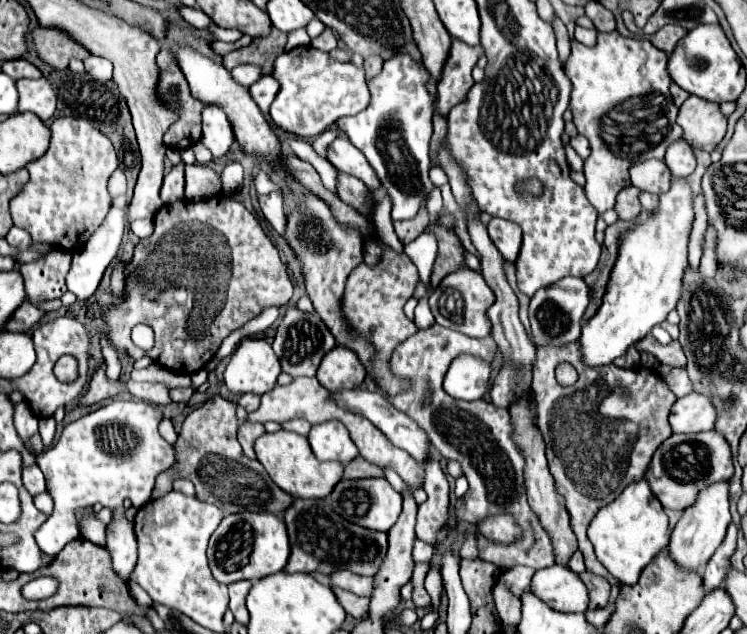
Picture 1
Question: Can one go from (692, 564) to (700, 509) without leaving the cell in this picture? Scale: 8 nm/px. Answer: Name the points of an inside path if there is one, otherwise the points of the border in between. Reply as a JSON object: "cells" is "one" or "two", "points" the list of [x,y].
{"cells":"one","points":[[699,535]]}

